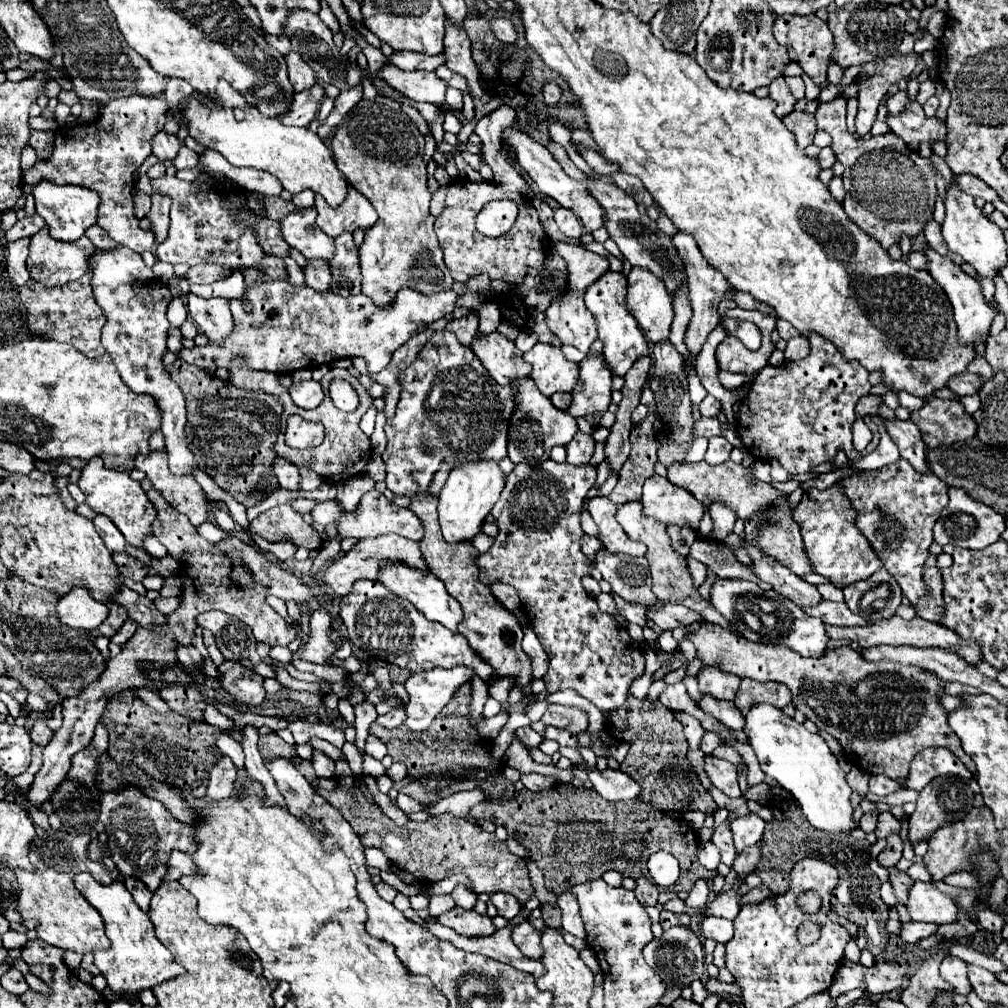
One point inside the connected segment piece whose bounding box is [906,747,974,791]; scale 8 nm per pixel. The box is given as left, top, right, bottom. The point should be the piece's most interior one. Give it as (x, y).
(935, 761)

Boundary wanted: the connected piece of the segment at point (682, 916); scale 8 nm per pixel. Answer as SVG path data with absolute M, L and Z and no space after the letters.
M662 911L660 913L660 925L664 927L664 929L670 929L670 927L674 927L674 925L690 925L690 915L688 913L670 913L670 911Z

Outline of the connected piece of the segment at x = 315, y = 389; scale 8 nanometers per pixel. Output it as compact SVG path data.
M302 381L302 383L292 383L292 387L288 389L290 391L290 397L292 401L302 407L302 409L316 409L322 399L324 399L324 393L322 393L322 385L316 383L316 381Z

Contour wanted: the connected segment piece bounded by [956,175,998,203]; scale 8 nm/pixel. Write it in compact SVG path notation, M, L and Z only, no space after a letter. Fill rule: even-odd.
M958 175L956 177L956 183L958 183L958 187L964 191L964 193L968 193L968 195L972 195L972 197L982 197L984 201L990 201L990 203L994 203L996 199L998 199L998 193L990 187L990 185L986 185L986 183L982 183L978 177L974 177L974 175Z

